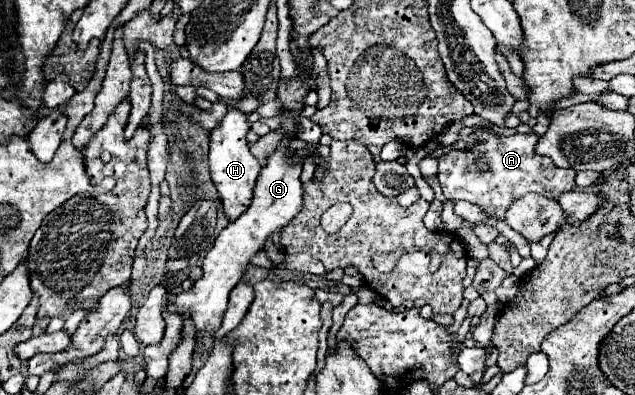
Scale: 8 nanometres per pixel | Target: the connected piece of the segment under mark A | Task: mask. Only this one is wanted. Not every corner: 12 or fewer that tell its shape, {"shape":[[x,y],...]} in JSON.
{"shape":[[476,128],[438,158],[446,200],[504,218],[526,192],[558,198],[576,172],[534,152],[536,134]]}

